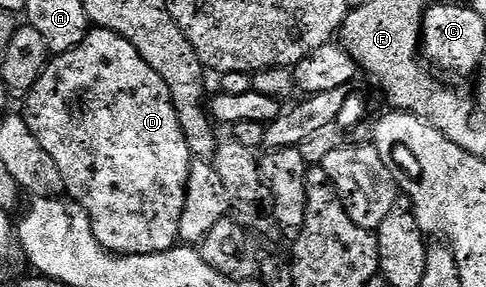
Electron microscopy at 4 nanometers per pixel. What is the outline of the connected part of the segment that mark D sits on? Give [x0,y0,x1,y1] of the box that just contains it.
[23,28,195,257]

